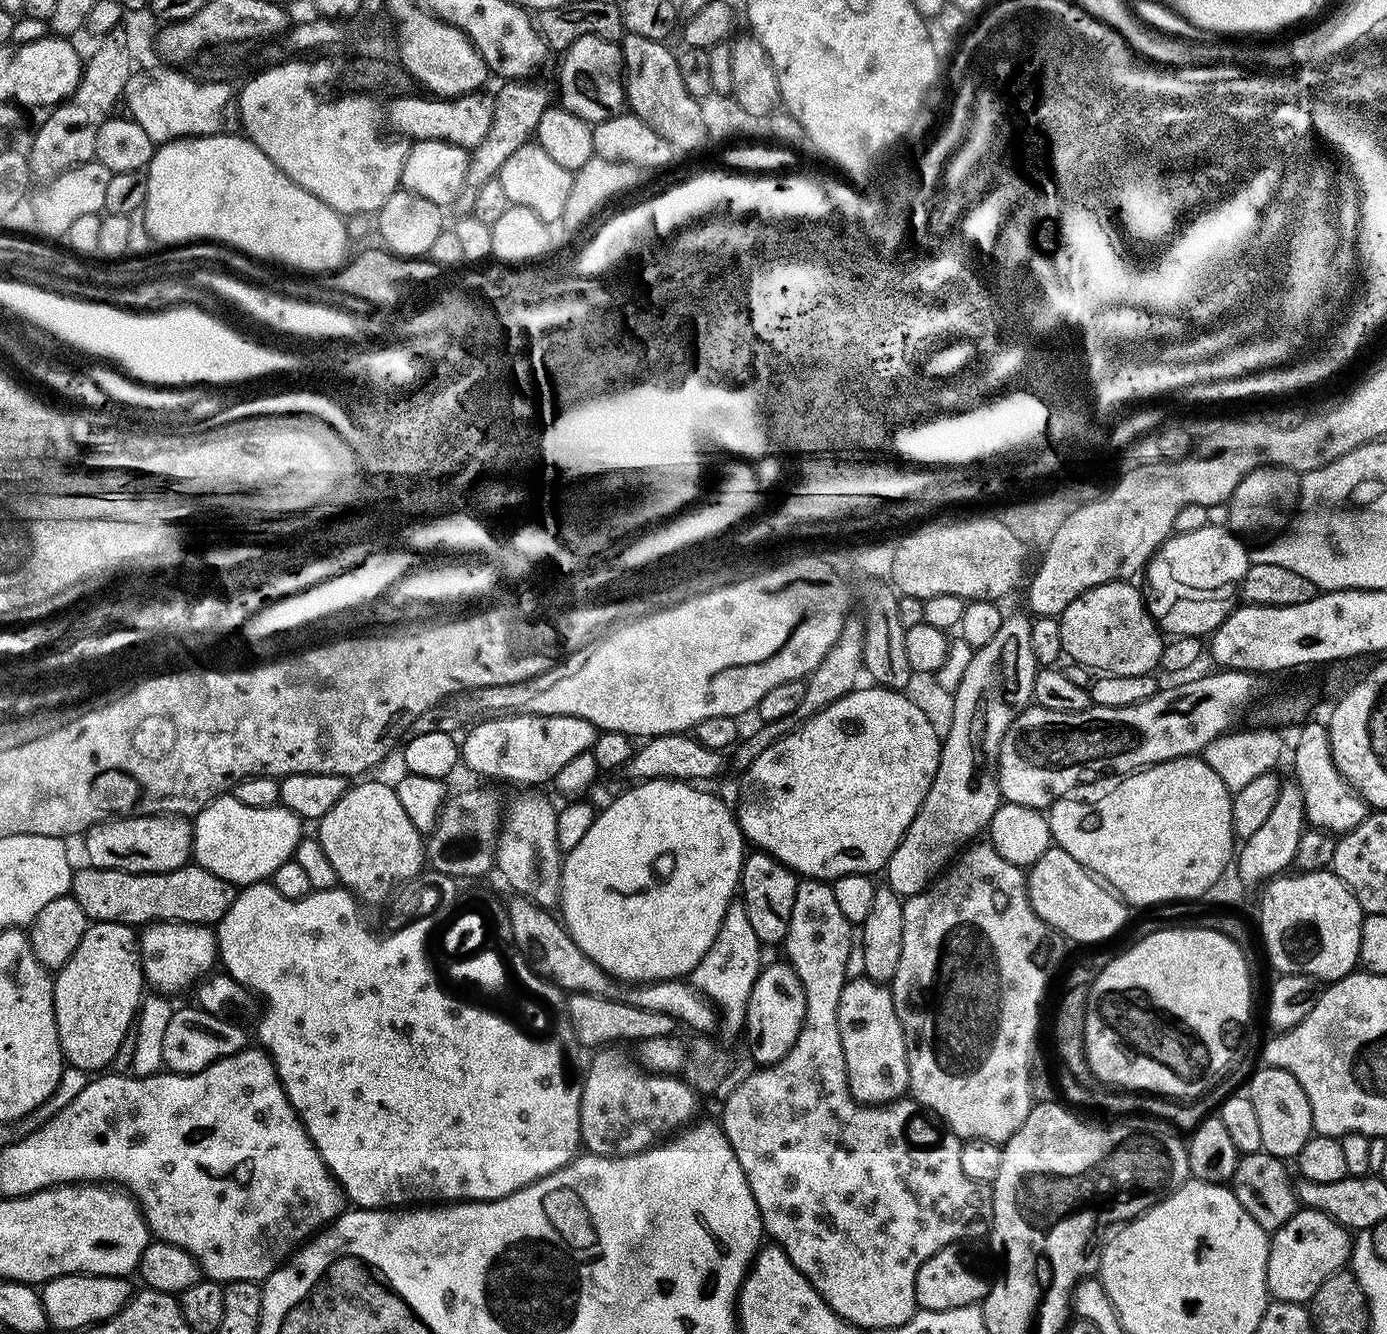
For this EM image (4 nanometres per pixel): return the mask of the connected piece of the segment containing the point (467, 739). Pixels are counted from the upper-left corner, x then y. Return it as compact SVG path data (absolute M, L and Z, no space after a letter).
M500 716L497 720L484 720L481 724L473 723L463 733L464 740L462 736L460 744L463 767L468 767L470 771L477 772L480 776L489 776L492 780L509 780L512 784L544 784L547 780L548 783L555 781L558 770L562 770L566 762L578 758L578 754L592 751L592 743L598 735L597 728L592 724L583 722L532 722L536 724L528 724L529 717L524 716Z

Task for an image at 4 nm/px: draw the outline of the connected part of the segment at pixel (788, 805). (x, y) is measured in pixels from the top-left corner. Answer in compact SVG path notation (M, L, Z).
M863 686L857 687L855 691L845 694L844 697L838 698L837 701L833 702L832 705L826 706L822 711L814 714L809 720L805 721L799 728L793 730L792 733L785 734L784 737L778 738L773 745L770 745L766 750L762 751L762 754L758 758L754 759L752 765L742 772L742 778L744 781L741 782L740 788L744 791L744 797L740 800L740 805L735 805L734 811L736 814L736 821L740 823L740 831L744 834L744 839L753 849L759 850L761 852L769 852L775 860L782 862L784 865L790 869L791 872L795 872L797 877L807 878L810 880L826 880L833 881L838 878L842 878L846 874L862 874L867 876L869 874L876 874L881 870L884 870L887 864L890 862L891 855L897 850L899 844L903 840L903 836L907 833L907 828L912 822L914 822L915 815L918 814L919 808L923 804L923 799L926 798L927 791L931 788L931 783L934 782L935 774L938 772L939 756L941 750L942 739L938 735L934 734L934 729L930 726L929 719L926 715L922 714L918 707L914 706L913 702L910 702L910 698L905 695L903 691L894 688L885 688L883 686L871 686L872 688L863 688Z

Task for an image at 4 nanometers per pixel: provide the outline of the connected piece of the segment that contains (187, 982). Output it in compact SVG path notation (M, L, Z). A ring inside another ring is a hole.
M157 920L139 933L138 951L147 987L153 993L163 994L168 998L175 998L187 988L188 991L195 989L215 969L212 967L217 967L220 955L216 933L209 925L165 920Z

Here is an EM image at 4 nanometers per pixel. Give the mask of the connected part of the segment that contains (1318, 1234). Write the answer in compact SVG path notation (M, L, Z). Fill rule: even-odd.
M1301 1207L1277 1232L1271 1233L1266 1266L1269 1297L1307 1305L1322 1282L1349 1263L1353 1243L1349 1229L1334 1222L1334 1218Z

